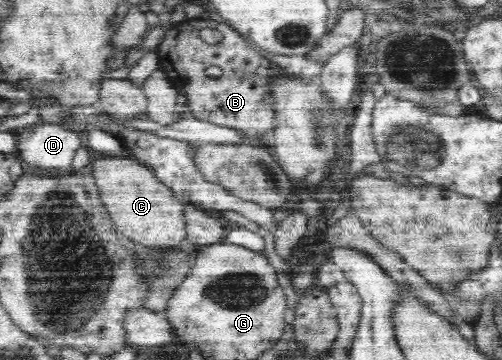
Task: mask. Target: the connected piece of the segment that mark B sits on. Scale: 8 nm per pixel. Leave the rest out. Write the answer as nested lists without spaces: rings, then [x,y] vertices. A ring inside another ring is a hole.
[[[202,18],[186,19],[180,24],[174,24],[165,33],[163,41],[157,48],[157,55],[159,69],[167,74],[167,77],[181,94],[186,95],[189,110],[195,114],[197,119],[231,128],[247,139],[261,139],[273,129],[273,108],[269,104],[268,94],[264,86],[266,85],[265,81],[267,81],[267,77],[273,75],[273,73],[277,73],[279,66],[263,58],[260,53],[256,52],[240,36],[239,31],[236,31],[233,27]],[[203,29],[215,29],[215,31],[219,31],[223,35],[223,39],[215,44],[206,43],[199,36],[199,33]],[[210,65],[219,66],[223,71],[222,75],[218,78],[209,77],[205,69]]]

